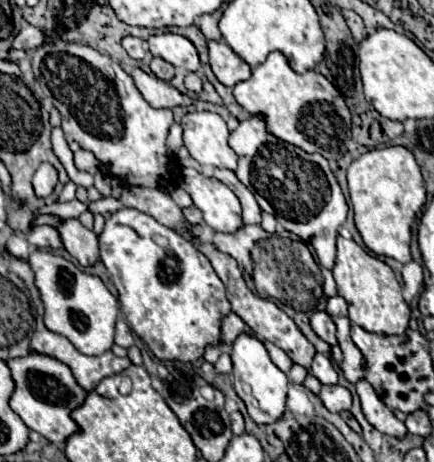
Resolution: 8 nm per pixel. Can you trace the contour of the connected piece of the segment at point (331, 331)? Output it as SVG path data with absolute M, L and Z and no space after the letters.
M315 311L315 313L313 313L313 317L311 317L311 327L313 327L313 331L315 331L323 341L327 341L329 345L337 345L335 323L333 323L333 319L331 319L325 311Z

